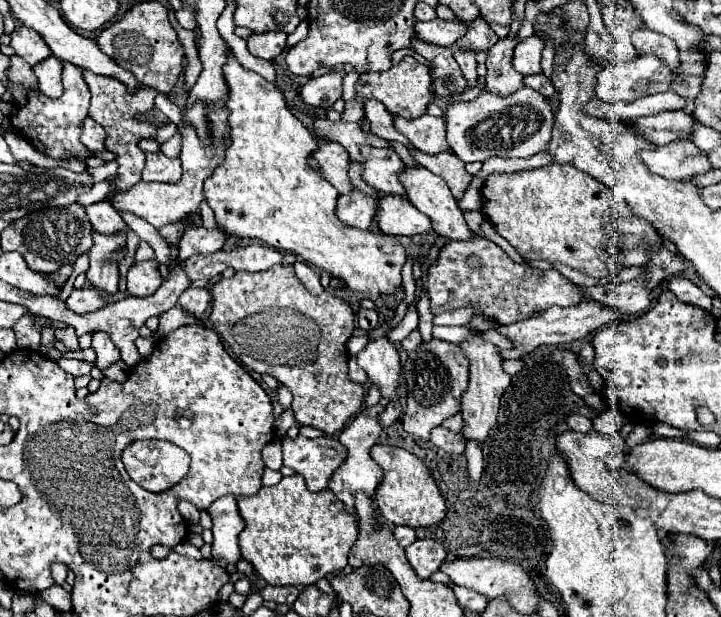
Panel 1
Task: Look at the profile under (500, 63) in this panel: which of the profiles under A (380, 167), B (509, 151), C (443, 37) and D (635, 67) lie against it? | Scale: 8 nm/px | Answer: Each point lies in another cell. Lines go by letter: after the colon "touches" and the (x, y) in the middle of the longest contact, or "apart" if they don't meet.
A: apart
B: touches (503, 96)
C: apart
D: apart

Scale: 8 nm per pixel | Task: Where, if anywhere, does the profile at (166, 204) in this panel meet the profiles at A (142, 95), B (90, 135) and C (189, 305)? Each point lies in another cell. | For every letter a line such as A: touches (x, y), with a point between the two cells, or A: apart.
A: touches (129, 186)
B: apart
C: apart

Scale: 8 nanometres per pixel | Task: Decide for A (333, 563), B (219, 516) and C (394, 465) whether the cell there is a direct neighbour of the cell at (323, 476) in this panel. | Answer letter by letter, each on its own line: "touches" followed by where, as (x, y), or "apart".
A: touches (307, 486)
B: apart
C: apart

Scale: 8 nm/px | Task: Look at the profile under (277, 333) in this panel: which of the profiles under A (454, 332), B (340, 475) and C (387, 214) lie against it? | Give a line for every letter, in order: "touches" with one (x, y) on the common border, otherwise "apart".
A: apart
B: touches (351, 420)
C: apart

